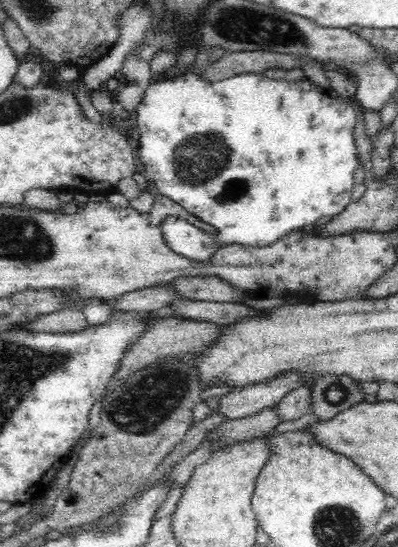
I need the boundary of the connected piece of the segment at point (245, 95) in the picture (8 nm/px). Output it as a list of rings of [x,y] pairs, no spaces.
[[[192,70],[171,78],[161,80],[157,84],[151,84],[141,104],[135,109],[137,117],[137,128],[139,129],[138,155],[141,164],[145,166],[147,180],[151,184],[152,191],[163,197],[171,199],[180,204],[189,214],[199,218],[203,222],[214,227],[221,236],[222,244],[241,244],[247,246],[263,247],[280,238],[287,236],[295,230],[301,229],[308,224],[313,224],[320,218],[334,217],[346,206],[352,204],[352,191],[356,186],[353,181],[353,172],[359,166],[359,155],[355,145],[355,130],[357,127],[357,109],[352,102],[344,100],[332,88],[319,87],[312,76],[307,76],[298,82],[287,82],[285,78],[271,79],[262,73],[241,74],[210,82],[201,73]]]

